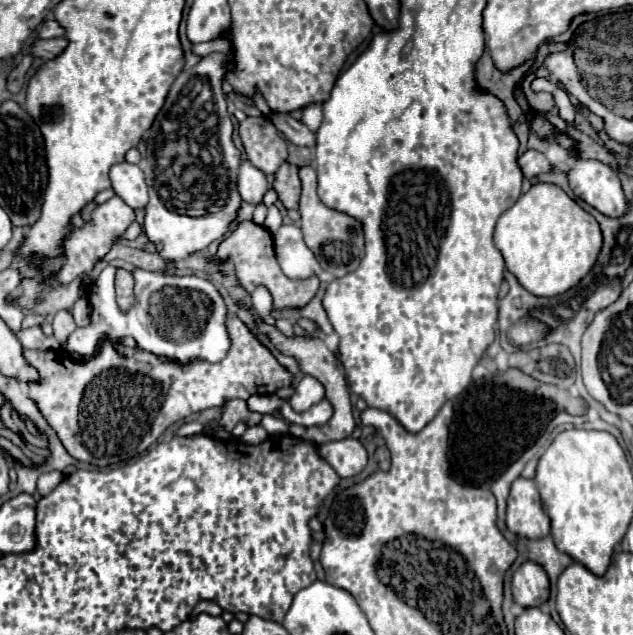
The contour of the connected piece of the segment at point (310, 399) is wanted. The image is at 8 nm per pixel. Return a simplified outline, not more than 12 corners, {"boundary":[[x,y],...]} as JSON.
{"boundary":[[304,375],[290,405],[298,413],[324,399],[324,385]]}

